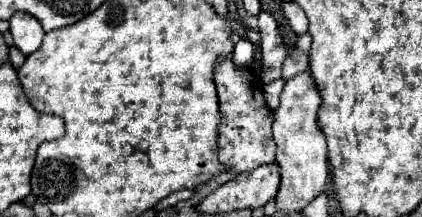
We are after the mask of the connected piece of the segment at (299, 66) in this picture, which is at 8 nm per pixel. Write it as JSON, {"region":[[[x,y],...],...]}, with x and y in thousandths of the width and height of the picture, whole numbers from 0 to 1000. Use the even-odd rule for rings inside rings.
{"region":[[[692,226],[678,290],[673,290],[668,355],[673,355],[673,373],[692,364],[701,336],[725,327],[725,318],[730,318],[730,253],[720,235],[711,235],[711,226]]]}

